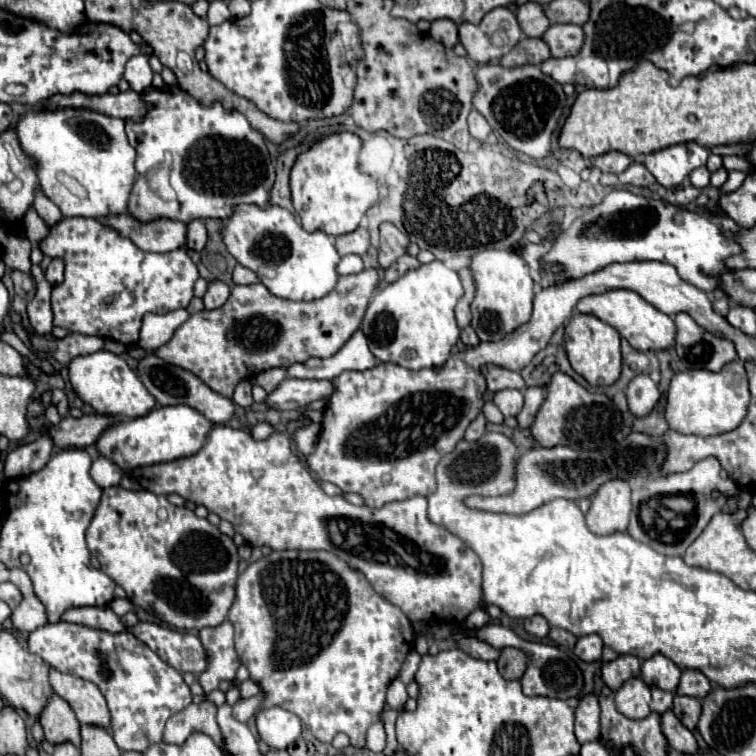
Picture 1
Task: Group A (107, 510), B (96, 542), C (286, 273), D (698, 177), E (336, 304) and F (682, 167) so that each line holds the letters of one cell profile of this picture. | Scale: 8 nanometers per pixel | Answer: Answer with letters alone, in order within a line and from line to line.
A B
C
D
E
F

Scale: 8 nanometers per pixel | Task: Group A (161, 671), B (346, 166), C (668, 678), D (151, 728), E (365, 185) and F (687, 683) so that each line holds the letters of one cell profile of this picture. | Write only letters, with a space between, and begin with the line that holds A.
A D
B E
C
F

